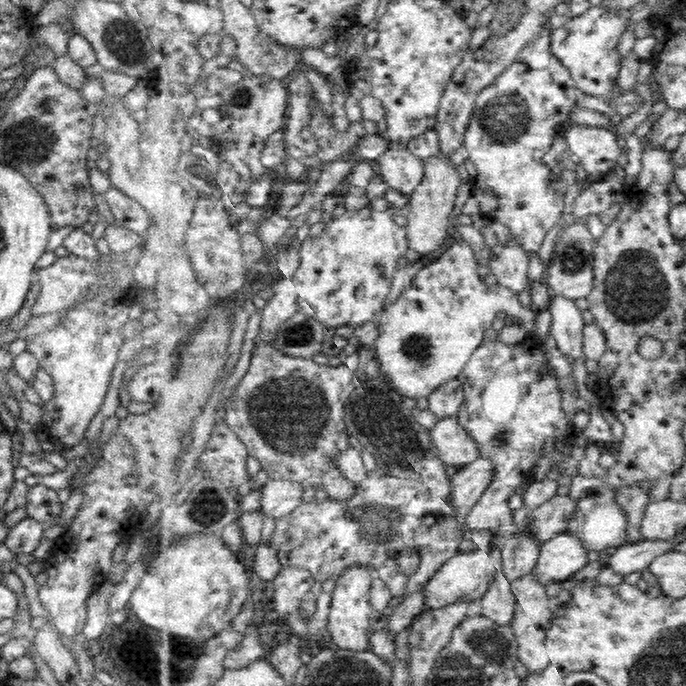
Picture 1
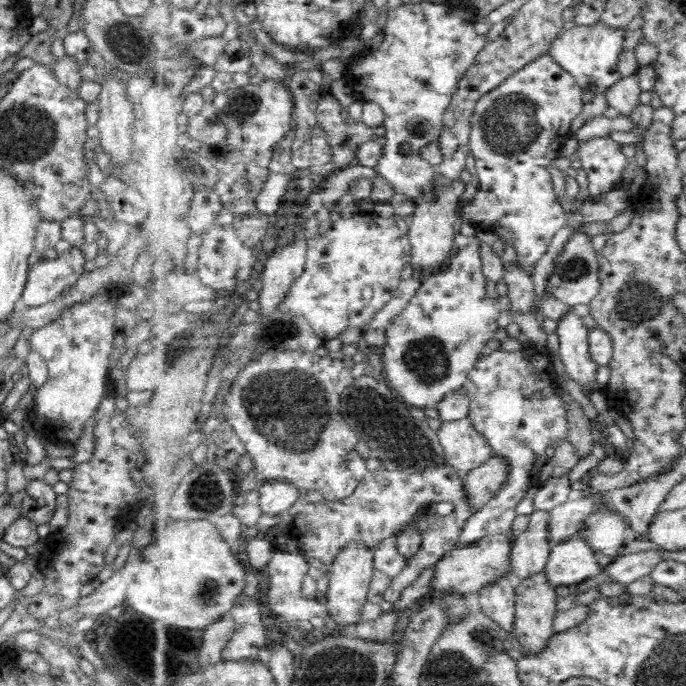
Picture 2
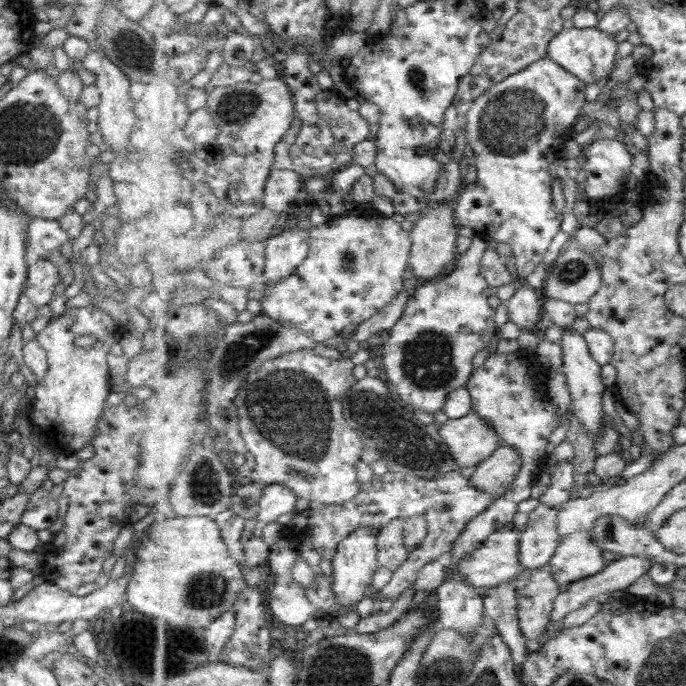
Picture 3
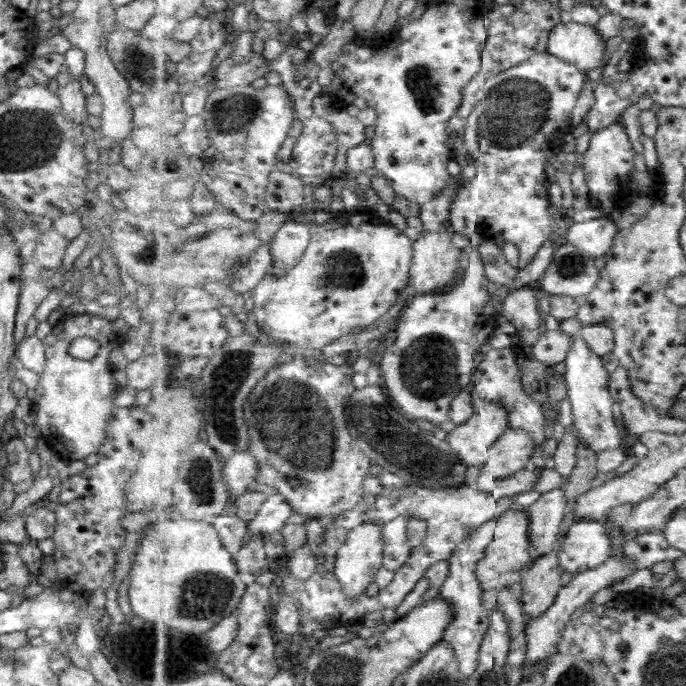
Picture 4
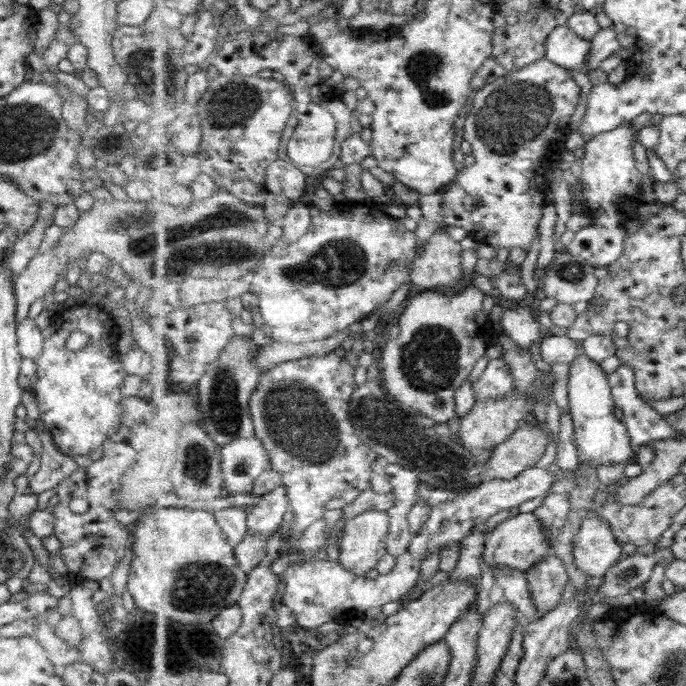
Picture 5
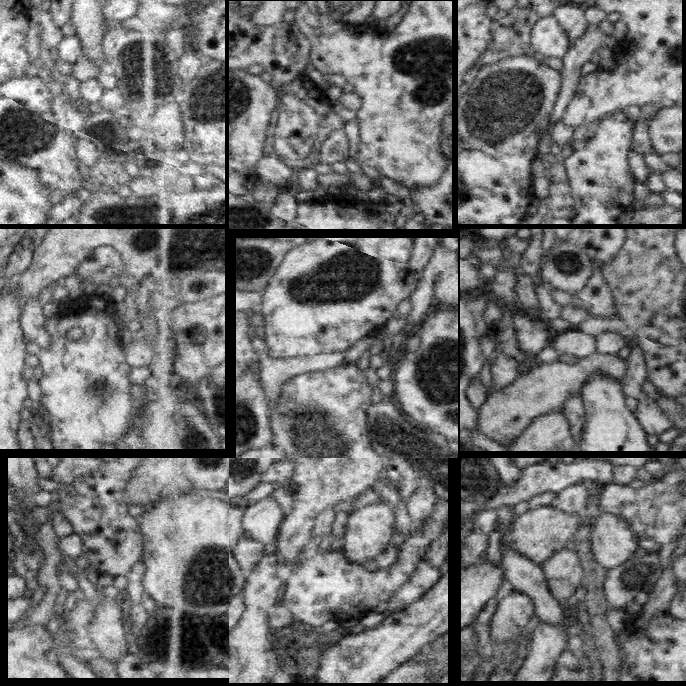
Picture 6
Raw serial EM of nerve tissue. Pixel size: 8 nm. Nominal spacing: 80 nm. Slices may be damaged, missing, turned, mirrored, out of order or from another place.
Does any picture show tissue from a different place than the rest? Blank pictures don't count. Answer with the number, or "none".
none

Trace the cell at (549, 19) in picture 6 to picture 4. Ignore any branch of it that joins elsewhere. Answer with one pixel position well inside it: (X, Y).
(575, 43)

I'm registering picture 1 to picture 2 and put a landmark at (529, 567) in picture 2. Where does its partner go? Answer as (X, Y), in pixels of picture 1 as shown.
(525, 559)

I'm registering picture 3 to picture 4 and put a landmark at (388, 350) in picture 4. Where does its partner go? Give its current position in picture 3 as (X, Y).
(388, 343)

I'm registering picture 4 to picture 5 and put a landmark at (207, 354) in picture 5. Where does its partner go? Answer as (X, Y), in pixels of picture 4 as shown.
(207, 361)

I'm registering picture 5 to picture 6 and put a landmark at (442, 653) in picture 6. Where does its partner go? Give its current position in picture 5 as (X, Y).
(444, 654)

